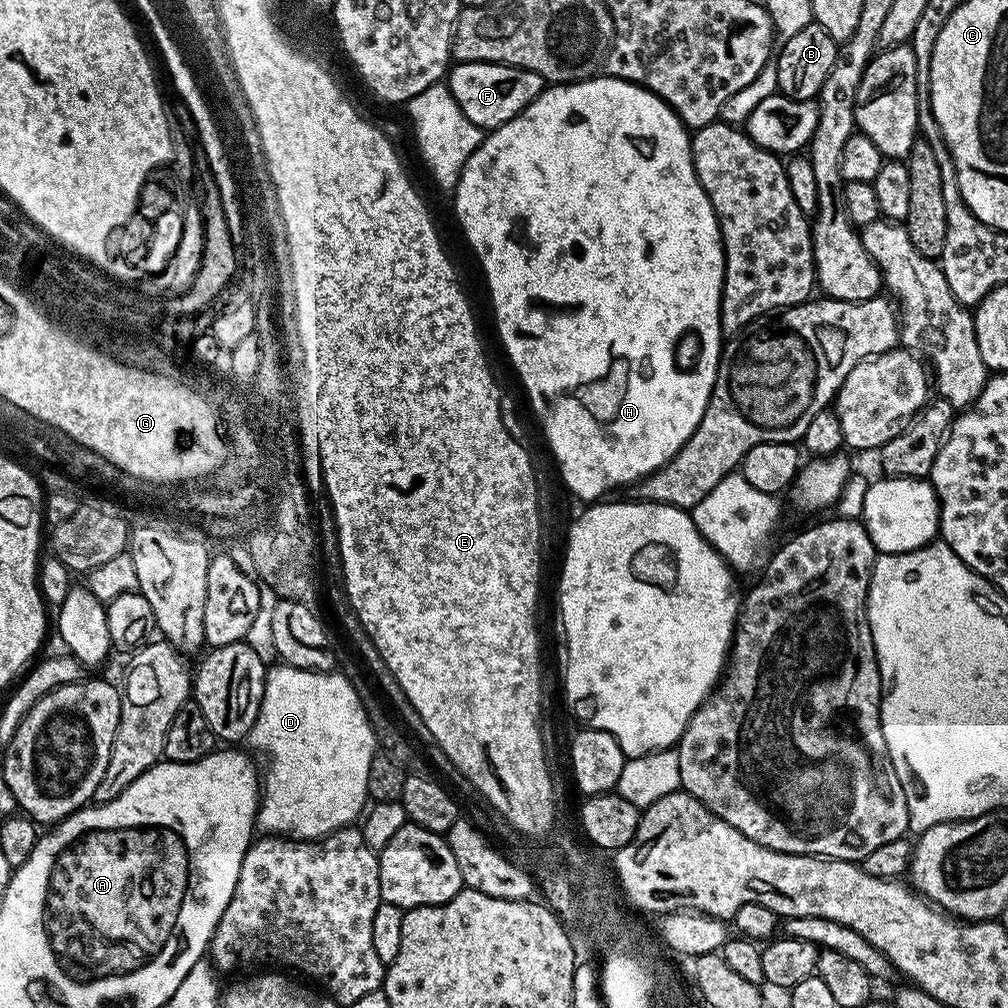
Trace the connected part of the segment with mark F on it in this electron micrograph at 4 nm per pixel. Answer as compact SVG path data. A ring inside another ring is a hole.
M459 62L451 65L446 76L446 83L454 102L478 126L481 130L491 130L510 122L538 94L544 91L546 82L538 74L530 70L515 68L513 64L487 64L486 62L470 62L462 64Z

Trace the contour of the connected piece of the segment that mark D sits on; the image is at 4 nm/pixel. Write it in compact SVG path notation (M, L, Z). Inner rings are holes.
M279 667L267 669L258 718L246 737L247 747L257 757L264 756L268 763L268 769L262 772L262 795L256 822L264 834L287 834L297 840L314 841L339 828L349 827L355 821L352 819L365 811L366 778L370 774L370 762L377 755L378 743L363 702L347 677L336 670L307 672L301 668Z

